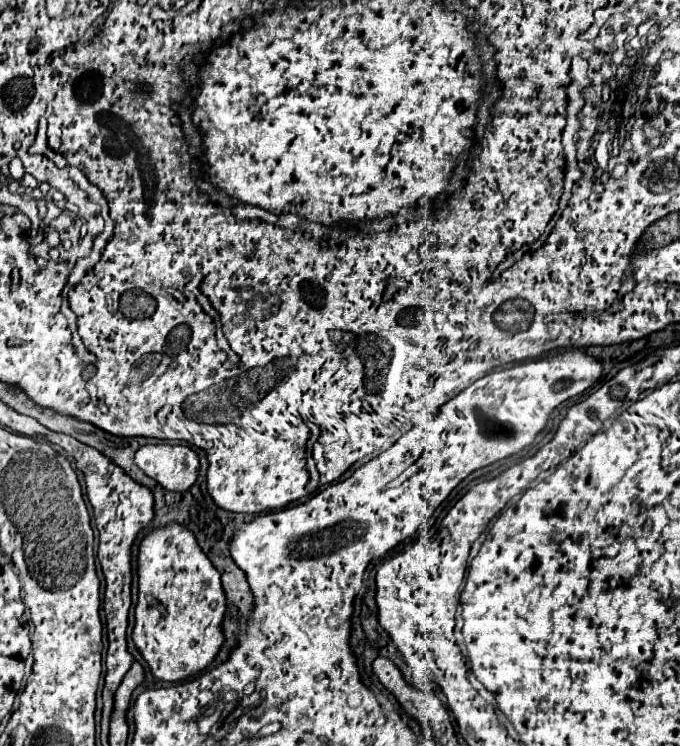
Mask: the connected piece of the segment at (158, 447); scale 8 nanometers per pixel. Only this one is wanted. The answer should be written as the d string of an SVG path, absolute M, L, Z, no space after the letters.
M148 444L136 452L136 464L146 476L172 492L188 490L198 476L198 454L184 444Z

